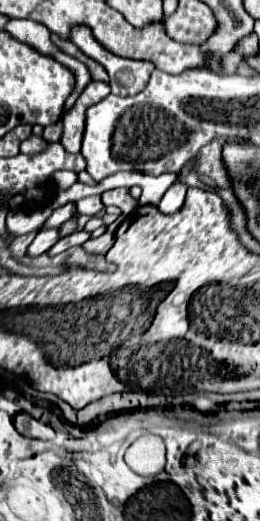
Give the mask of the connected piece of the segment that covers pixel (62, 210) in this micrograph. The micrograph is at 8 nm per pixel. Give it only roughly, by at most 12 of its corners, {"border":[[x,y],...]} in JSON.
{"border":[[76,202],[56,208],[44,226],[60,226],[76,214]]}

